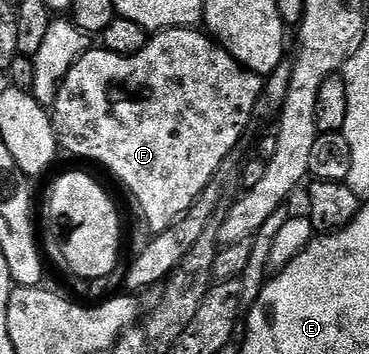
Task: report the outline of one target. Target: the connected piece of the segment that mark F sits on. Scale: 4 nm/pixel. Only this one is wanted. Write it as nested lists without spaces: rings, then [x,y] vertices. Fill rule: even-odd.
[[[170,27],[167,31],[154,34],[149,43],[137,55],[116,55],[104,49],[90,49],[78,60],[67,73],[58,89],[58,97],[53,103],[51,114],[53,128],[57,130],[57,142],[73,155],[81,159],[90,159],[101,167],[106,167],[127,190],[133,194],[135,202],[141,206],[141,215],[150,227],[150,232],[156,233],[171,229],[173,223],[185,216],[197,203],[199,196],[218,178],[217,170],[225,163],[225,158],[237,147],[237,142],[245,135],[253,115],[257,111],[257,102],[261,99],[263,90],[262,76],[247,70],[238,63],[231,53],[226,51],[216,39],[210,37],[204,30],[188,27]]]

